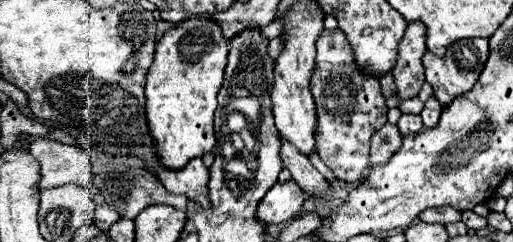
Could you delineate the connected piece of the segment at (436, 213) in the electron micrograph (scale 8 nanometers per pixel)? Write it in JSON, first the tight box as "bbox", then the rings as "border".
{"bbox":[419,206,461,224],"border":[[[452,206],[429,208],[425,210],[419,220],[425,223],[439,222],[439,224],[449,224],[449,222],[459,222],[461,220],[461,210]]]}

